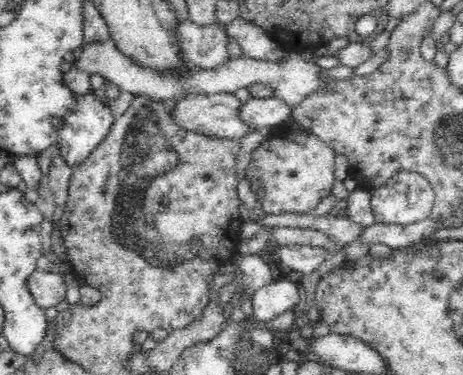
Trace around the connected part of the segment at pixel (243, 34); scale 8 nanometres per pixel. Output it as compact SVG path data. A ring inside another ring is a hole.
M239 17L224 28L238 43L244 57L280 62L288 60L288 52L267 31L264 31L262 26Z

